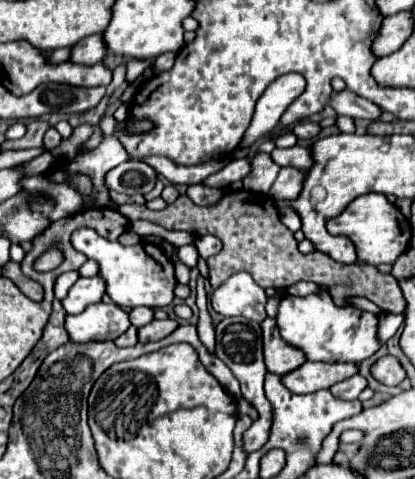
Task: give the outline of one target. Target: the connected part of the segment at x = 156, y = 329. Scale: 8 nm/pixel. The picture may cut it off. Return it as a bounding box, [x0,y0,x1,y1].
[138,320,178,344]

